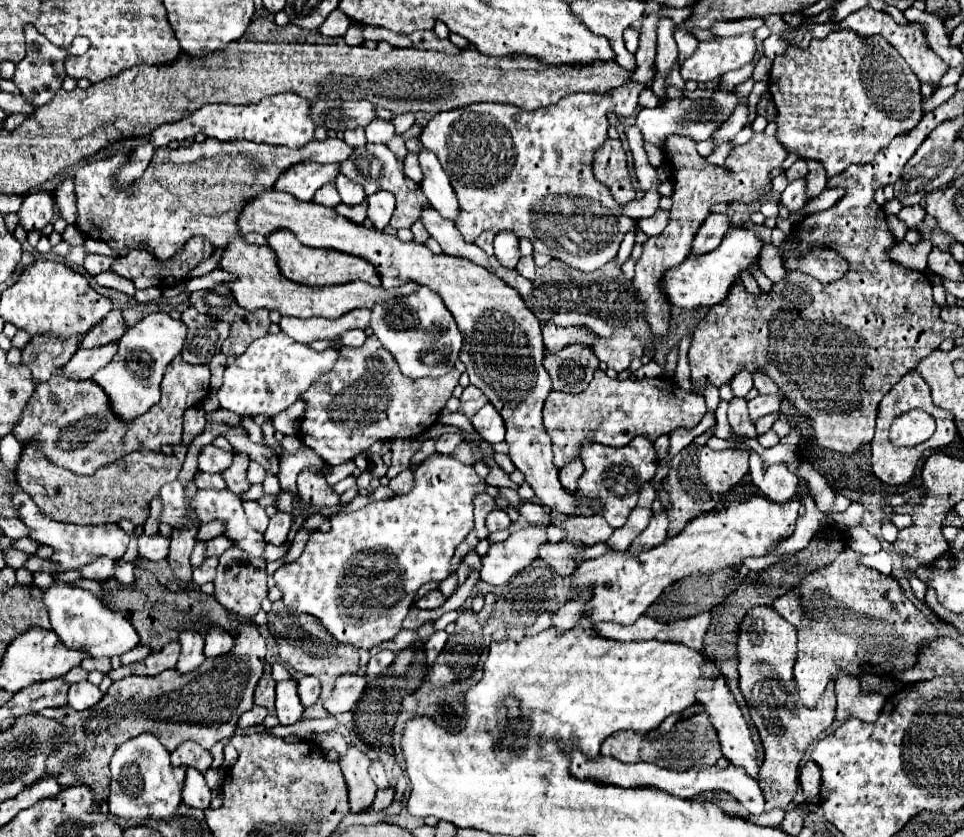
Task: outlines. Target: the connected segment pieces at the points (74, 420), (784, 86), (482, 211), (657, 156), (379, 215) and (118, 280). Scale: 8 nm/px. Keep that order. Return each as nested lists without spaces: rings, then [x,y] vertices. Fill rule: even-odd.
[[[180,355],[168,365],[162,381],[162,399],[134,423],[120,421],[108,403],[108,397],[94,381],[72,381],[62,371],[56,371],[52,379],[40,383],[28,401],[20,423],[14,427],[14,437],[20,443],[38,443],[40,451],[54,461],[54,465],[70,469],[78,475],[92,475],[96,469],[114,463],[116,459],[138,451],[160,451],[162,445],[180,443],[182,415],[188,407],[196,405],[208,395],[210,367],[186,363]]]
[[[844,29],[844,31],[832,31],[826,39],[812,39],[808,49],[798,49],[798,47],[788,47],[786,55],[782,57],[776,57],[774,63],[772,63],[772,71],[770,71],[770,79],[768,79],[768,91],[776,103],[776,109],[778,109],[778,115],[776,115],[776,125],[778,125],[778,131],[776,131],[776,139],[782,143],[782,147],[790,153],[796,153],[798,159],[802,161],[820,161],[826,169],[826,175],[828,179],[834,177],[834,175],[840,175],[848,165],[856,163],[856,165],[866,165],[868,161],[874,159],[874,155],[886,147],[894,137],[898,137],[900,133],[908,133],[912,131],[924,111],[922,111],[922,95],[920,95],[920,81],[918,77],[912,73],[912,69],[908,67],[908,63],[900,57],[900,53],[888,45],[888,41],[884,41],[884,37],[880,35],[874,35],[874,37],[868,37],[868,39],[862,39],[860,35],[856,35],[854,31],[850,29]]]
[[[624,83],[602,95],[572,93],[558,103],[536,111],[524,111],[514,105],[472,103],[468,107],[436,113],[424,127],[420,139],[424,147],[438,157],[458,195],[460,217],[456,229],[464,241],[474,243],[482,231],[512,231],[518,239],[530,239],[534,251],[560,259],[584,273],[592,273],[612,261],[624,235],[636,231],[636,221],[622,213],[620,205],[616,205],[614,197],[608,193],[608,187],[594,177],[592,155],[598,143],[604,143],[608,137],[606,113],[624,117],[634,115],[642,89],[642,83]]]
[[[644,143],[644,149],[646,149],[646,153],[648,153],[648,161],[650,161],[652,167],[660,167],[660,165],[664,163],[664,153],[662,153],[662,149],[658,149],[656,145],[652,147],[650,143]]]
[[[378,191],[368,197],[368,219],[376,227],[376,231],[382,231],[392,217],[394,211],[394,195],[388,191]]]
[[[104,271],[100,275],[96,275],[96,283],[102,285],[102,287],[110,287],[110,289],[116,289],[116,291],[122,291],[126,295],[134,295],[136,293],[136,287],[132,285],[132,281],[126,281],[124,277],[118,277],[116,273],[112,271]]]

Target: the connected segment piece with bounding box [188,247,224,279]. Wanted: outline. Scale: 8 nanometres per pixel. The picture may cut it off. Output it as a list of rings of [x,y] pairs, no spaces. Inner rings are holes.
[[[218,247],[214,249],[212,255],[208,259],[204,260],[196,268],[190,271],[188,278],[191,279],[199,277],[215,269],[223,252],[224,252],[224,247]]]

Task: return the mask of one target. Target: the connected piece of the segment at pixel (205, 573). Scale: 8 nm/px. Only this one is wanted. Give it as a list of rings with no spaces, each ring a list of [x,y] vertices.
[[[206,559],[198,569],[194,569],[194,583],[200,587],[204,583],[210,583],[214,581],[214,575],[216,575],[216,567],[218,567],[218,559]]]

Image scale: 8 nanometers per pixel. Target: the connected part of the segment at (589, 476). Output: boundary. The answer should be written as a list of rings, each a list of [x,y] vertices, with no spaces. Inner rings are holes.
[[[636,437],[626,447],[606,447],[598,443],[584,443],[582,463],[586,471],[578,481],[578,493],[584,493],[584,497],[596,497],[596,501],[600,501],[600,507],[602,507],[600,515],[614,529],[626,523],[630,511],[638,503],[642,485],[654,477],[658,467],[654,445],[646,437]]]

